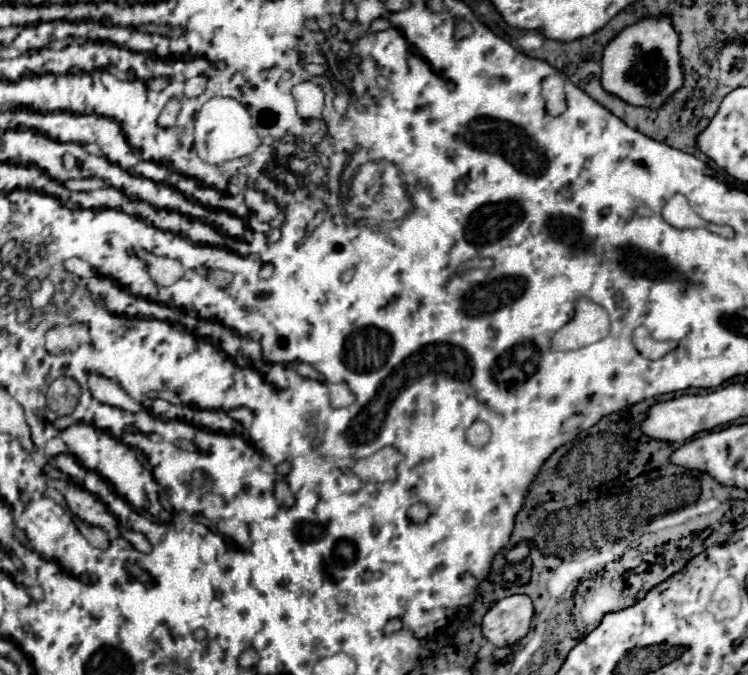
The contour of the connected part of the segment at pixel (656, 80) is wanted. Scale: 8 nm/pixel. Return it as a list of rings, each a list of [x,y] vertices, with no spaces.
[[[662,16],[662,20],[638,20],[638,24],[624,28],[606,46],[602,58],[602,86],[606,92],[622,98],[628,104],[648,108],[662,106],[682,86],[682,70],[678,68],[678,36],[674,36],[674,28],[670,28],[670,20],[666,20],[666,16]]]

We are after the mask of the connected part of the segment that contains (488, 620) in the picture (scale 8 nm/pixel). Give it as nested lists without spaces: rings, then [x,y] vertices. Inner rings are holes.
[[[508,596],[488,610],[482,622],[482,634],[494,646],[512,646],[526,636],[528,614],[534,614],[528,596]]]

